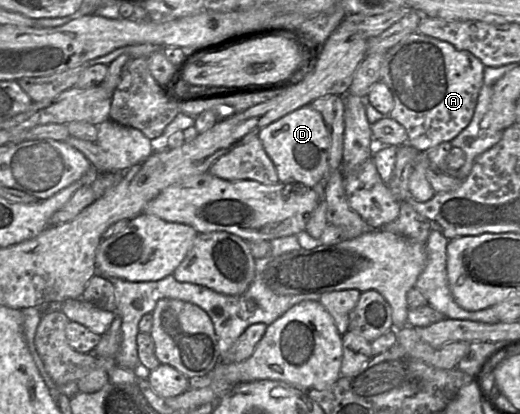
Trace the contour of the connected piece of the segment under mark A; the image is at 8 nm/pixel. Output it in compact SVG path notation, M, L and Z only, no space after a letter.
M413 32L403 38L399 43L390 48L384 56L382 66L380 69L380 81L385 83L389 90L392 93L394 100L394 107L389 113L389 117L399 122L407 131L408 141L407 143L411 145L418 151L426 152L430 148L433 148L445 141L451 141L454 139L463 129L465 129L470 121L472 120L474 110L476 107L476 103L478 100L479 92L483 85L483 77L484 77L484 64L472 53L467 50L459 50L455 48L449 42L439 40L437 38L427 36L424 34L420 34L419 32Z

